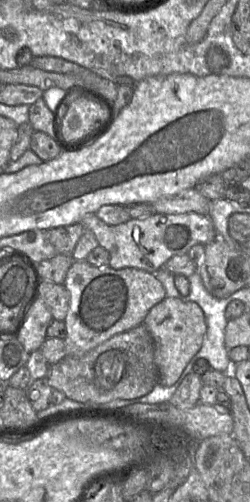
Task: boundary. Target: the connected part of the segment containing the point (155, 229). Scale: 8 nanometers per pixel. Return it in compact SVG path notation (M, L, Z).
M195 212L181 214L152 214L130 219L118 225L108 225L95 214L87 214L80 222L96 237L99 246L109 253L113 269L137 268L154 273L175 255L182 255L196 244L207 245L216 238L216 230L207 215Z

